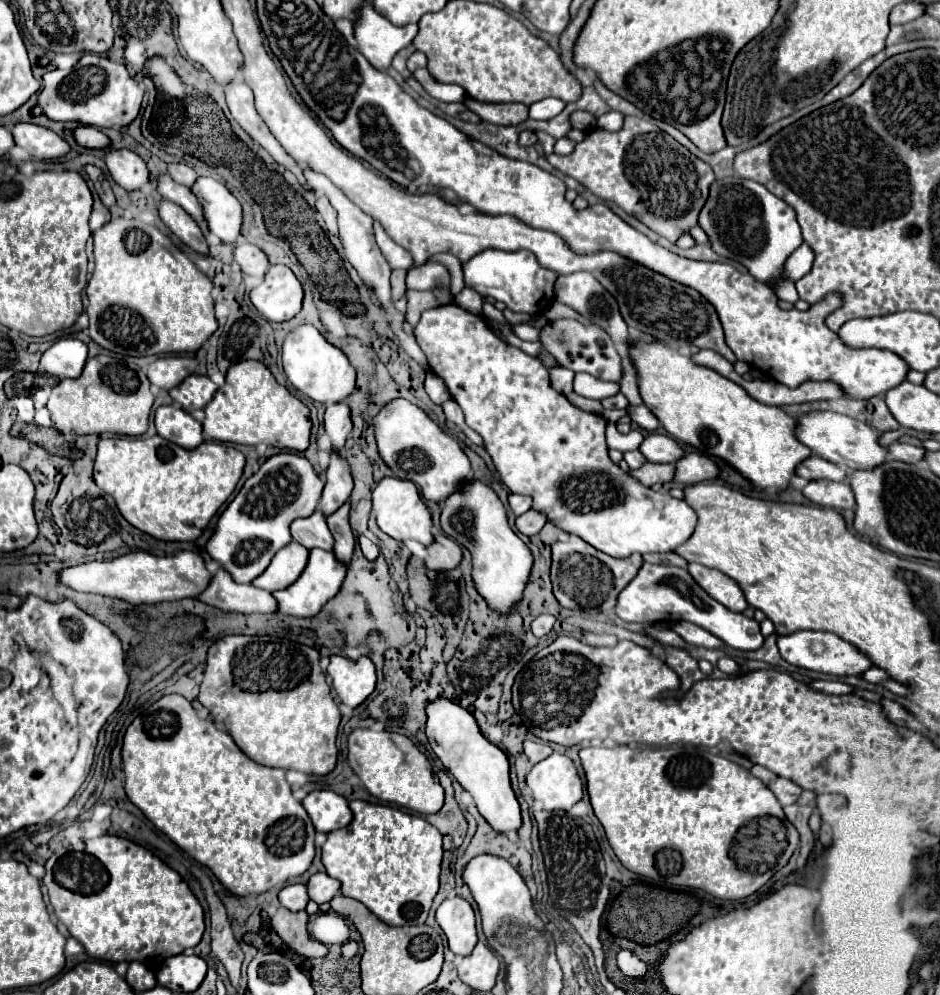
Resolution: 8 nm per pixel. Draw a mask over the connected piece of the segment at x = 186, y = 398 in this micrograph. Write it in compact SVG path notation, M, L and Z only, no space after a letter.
M199 374L187 376L179 386L169 390L171 398L179 402L183 410L187 410L189 414L205 408L215 392L217 392L217 384L213 384L207 376L199 376Z

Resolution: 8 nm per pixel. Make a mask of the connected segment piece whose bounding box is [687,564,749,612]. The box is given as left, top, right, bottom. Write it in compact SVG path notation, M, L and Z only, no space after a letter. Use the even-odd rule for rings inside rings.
M689 564L687 570L709 596L713 596L717 602L721 602L729 610L743 612L749 608L749 602L745 598L743 590L729 576L721 574L719 570L707 568L703 564Z

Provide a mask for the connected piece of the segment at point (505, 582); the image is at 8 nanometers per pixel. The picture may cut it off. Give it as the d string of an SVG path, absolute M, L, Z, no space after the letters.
M471 480L441 504L441 528L447 536L471 550L473 580L487 604L501 614L509 612L511 606L521 598L521 592L527 584L533 556L523 540L509 528L505 506L501 504L499 496L481 480Z

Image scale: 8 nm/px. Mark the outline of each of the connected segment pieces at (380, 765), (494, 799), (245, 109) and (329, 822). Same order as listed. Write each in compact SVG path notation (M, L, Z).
M353 730L347 738L349 766L365 784L371 796L403 806L419 814L435 814L443 806L445 790L439 778L433 774L423 752L403 734Z
M445 698L427 704L427 728L425 734L437 758L455 776L455 780L473 796L479 814L489 822L489 826L499 832L517 832L523 824L519 802L509 782L509 760L507 754L485 740L471 712L463 710Z
M233 80L233 82L229 82L225 86L225 96L227 96L227 106L229 106L233 118L239 122L239 126L255 142L259 142L279 164L283 164L287 170L293 170L293 174L299 178L303 188L309 188L305 184L305 180L301 176L301 170L297 168L295 160L281 148L281 144L277 144L275 136L269 132L269 128L265 126L265 122L257 114L255 106L253 106L253 92L251 92L251 88L245 82L241 82L241 80Z
M315 790L303 798L303 808L307 810L317 832L329 834L333 830L345 828L351 822L351 810L343 796L333 790Z

